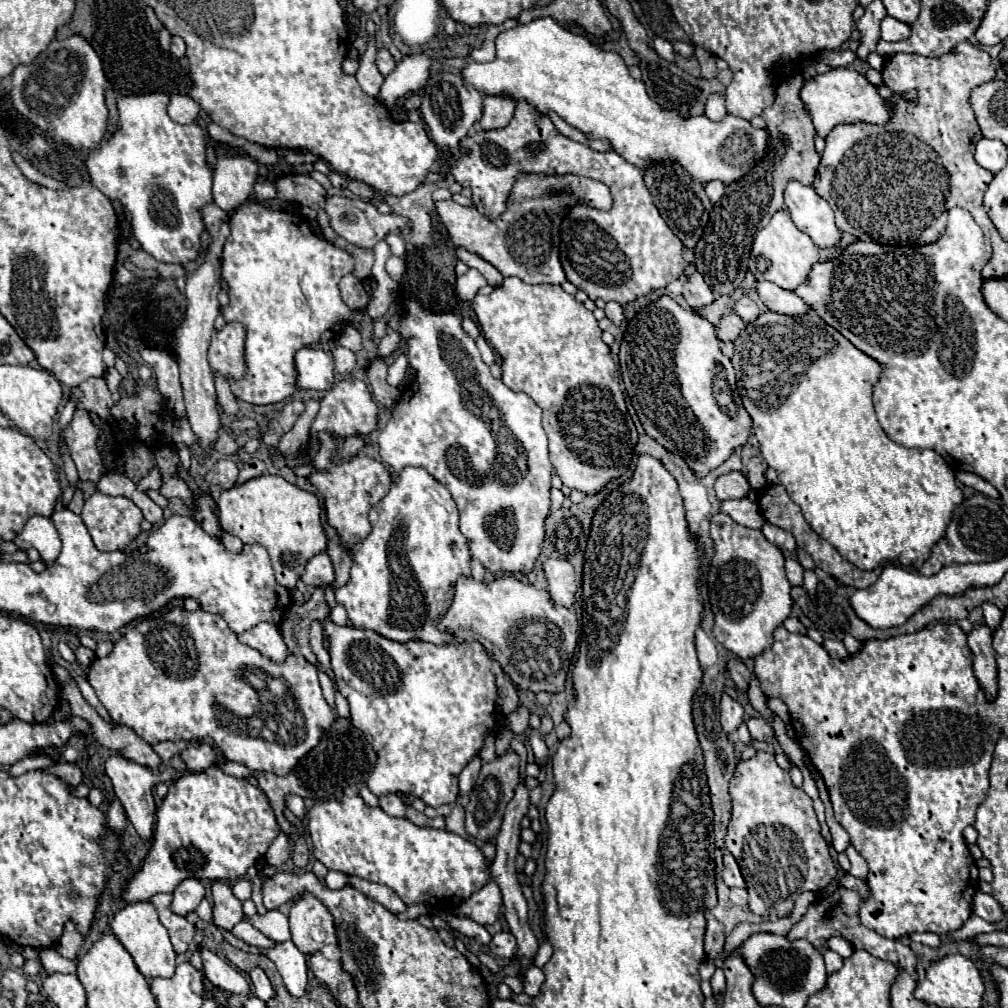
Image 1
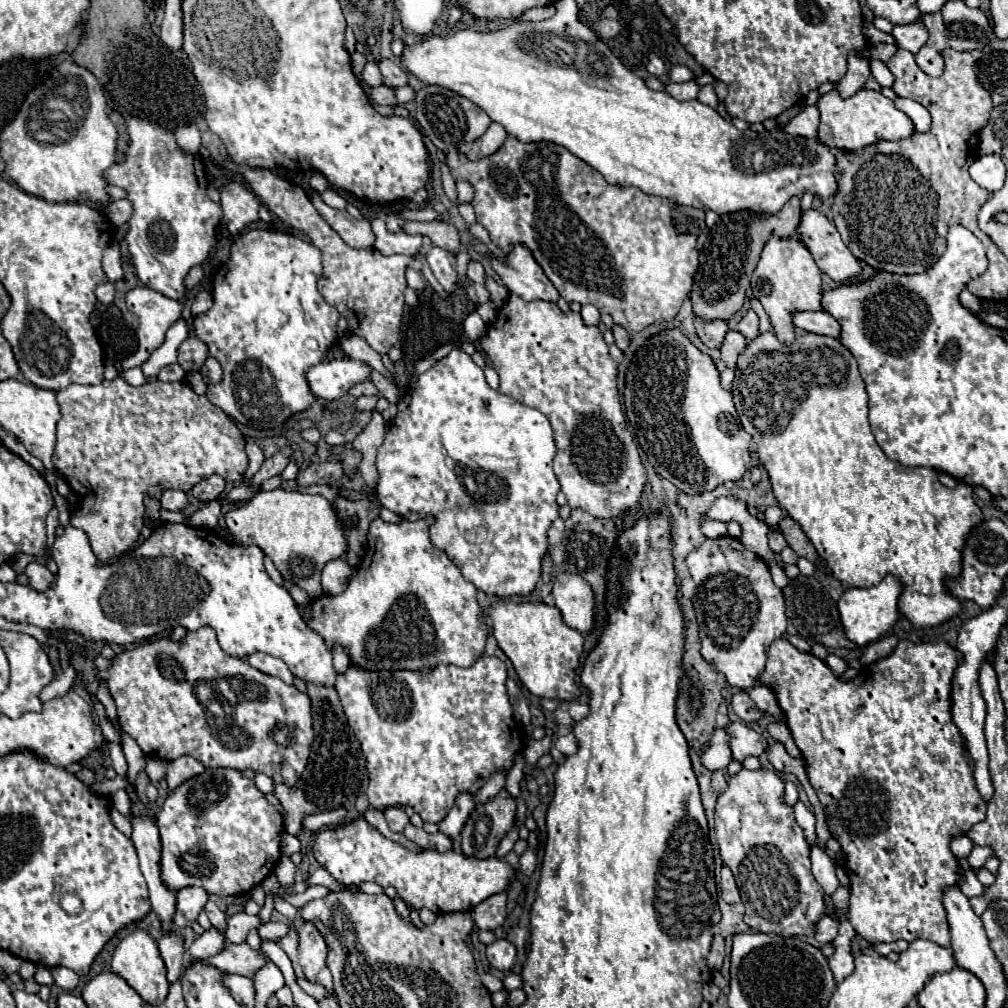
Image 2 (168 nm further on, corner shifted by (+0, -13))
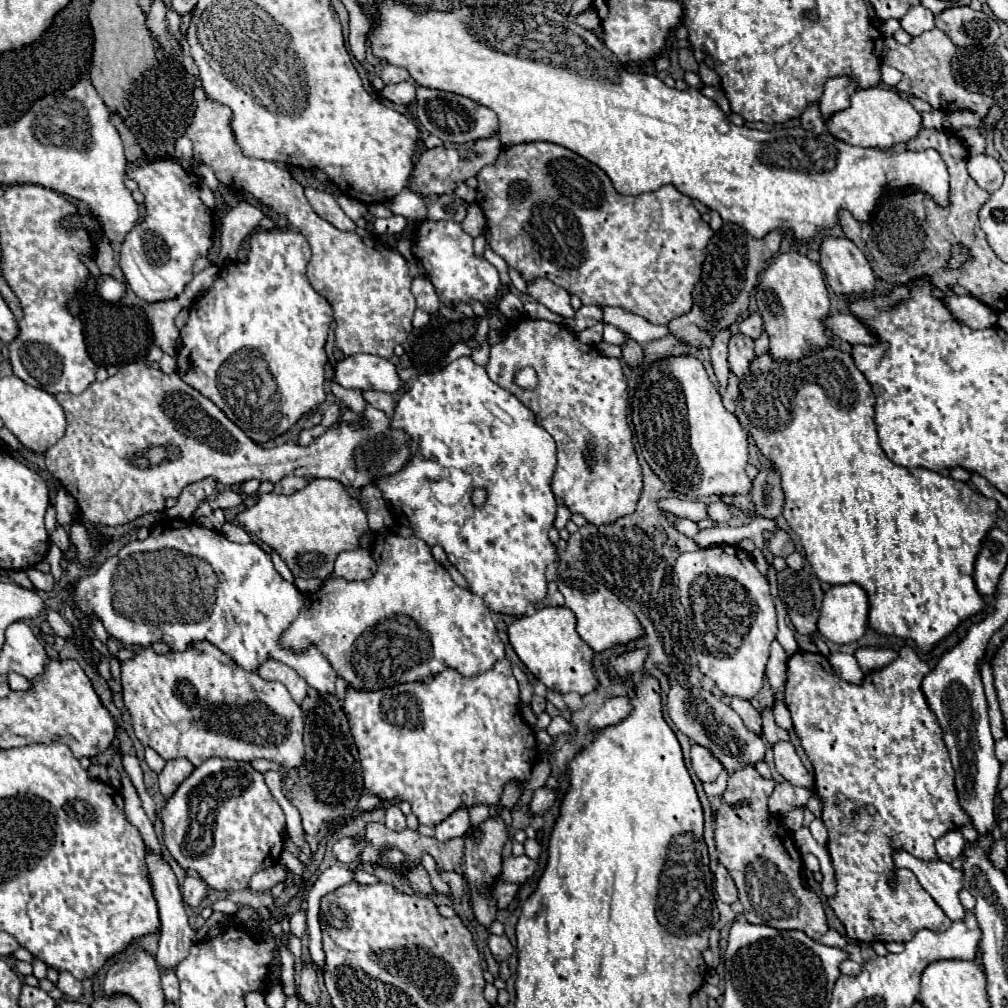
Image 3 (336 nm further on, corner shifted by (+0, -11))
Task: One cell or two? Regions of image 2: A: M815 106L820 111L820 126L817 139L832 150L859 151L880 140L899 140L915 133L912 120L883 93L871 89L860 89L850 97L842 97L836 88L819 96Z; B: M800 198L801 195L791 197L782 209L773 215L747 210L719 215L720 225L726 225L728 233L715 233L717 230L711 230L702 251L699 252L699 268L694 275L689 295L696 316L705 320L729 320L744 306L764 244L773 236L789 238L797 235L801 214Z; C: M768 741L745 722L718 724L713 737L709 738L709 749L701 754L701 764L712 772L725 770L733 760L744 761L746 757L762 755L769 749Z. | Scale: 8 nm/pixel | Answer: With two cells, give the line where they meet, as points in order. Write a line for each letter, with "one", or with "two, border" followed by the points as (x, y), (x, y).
A: one
B: one
C: two, border (726, 725), (726, 730), (730, 736), (729, 747), (733, 759)

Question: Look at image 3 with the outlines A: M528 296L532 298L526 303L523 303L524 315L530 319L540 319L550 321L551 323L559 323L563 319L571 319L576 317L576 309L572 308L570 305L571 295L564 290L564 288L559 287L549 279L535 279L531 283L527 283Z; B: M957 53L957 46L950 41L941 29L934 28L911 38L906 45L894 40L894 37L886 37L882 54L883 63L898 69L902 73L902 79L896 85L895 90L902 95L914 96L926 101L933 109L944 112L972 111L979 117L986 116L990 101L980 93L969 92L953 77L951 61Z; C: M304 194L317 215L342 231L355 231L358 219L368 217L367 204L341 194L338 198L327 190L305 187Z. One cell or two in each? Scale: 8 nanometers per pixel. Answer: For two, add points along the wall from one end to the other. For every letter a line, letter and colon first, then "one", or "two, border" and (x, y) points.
A: two, border (532, 299), (541, 302), (548, 309), (563, 318)
B: one
C: two, border (337, 198), (336, 201), (339, 207), (354, 222)

